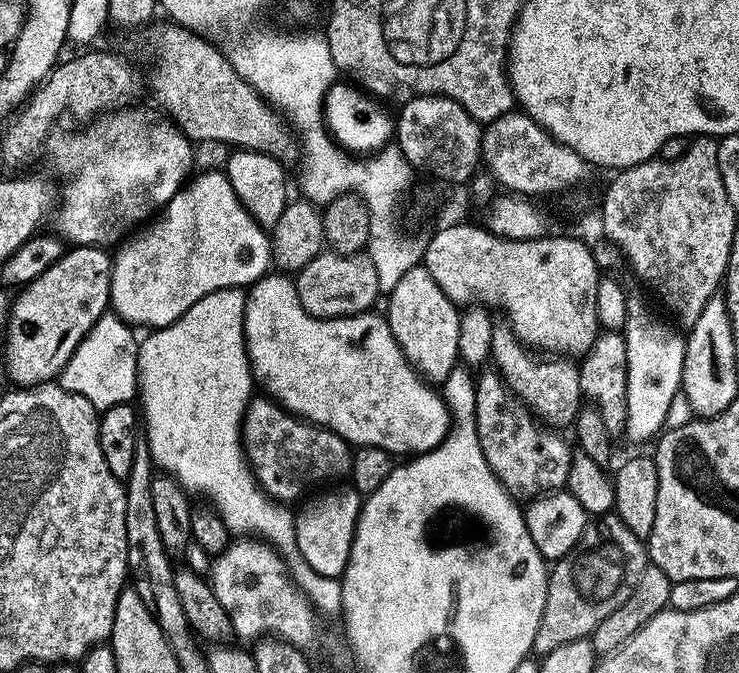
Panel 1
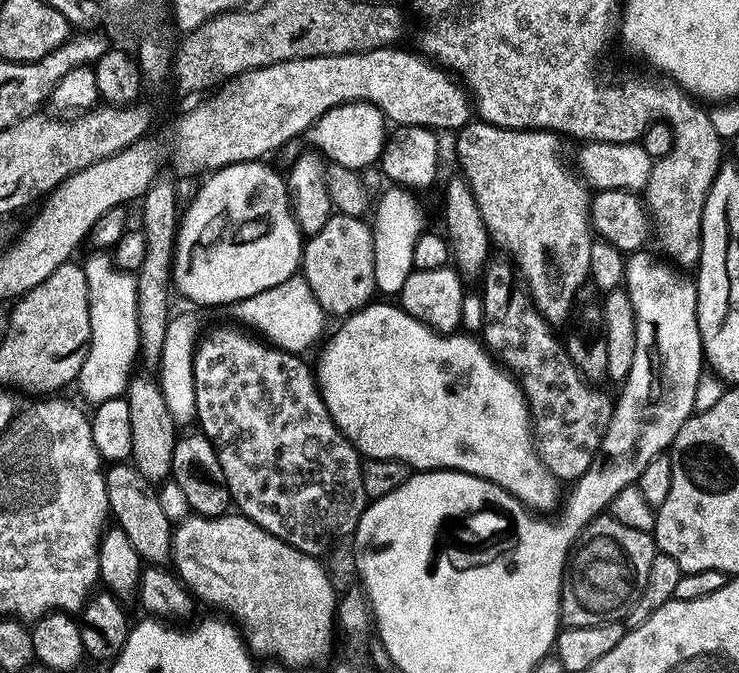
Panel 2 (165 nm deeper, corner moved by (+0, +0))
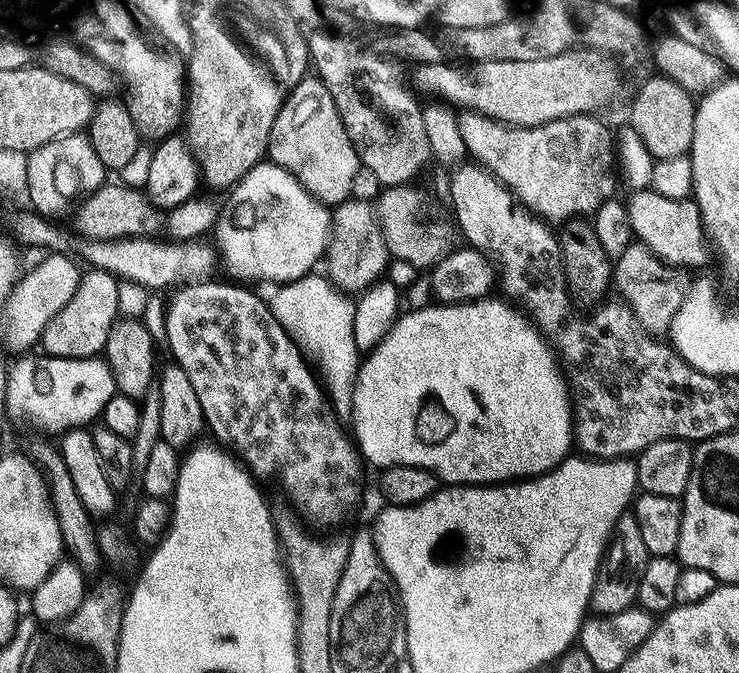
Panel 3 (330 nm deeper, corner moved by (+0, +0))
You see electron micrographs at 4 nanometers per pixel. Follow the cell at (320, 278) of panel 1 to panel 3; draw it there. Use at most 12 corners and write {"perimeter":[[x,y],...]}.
{"perimeter":[[346,199],[330,212],[326,275],[359,294],[390,257],[375,207]]}

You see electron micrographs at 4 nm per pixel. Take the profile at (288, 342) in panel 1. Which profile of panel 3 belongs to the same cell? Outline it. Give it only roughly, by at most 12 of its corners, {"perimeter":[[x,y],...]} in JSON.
{"perimeter":[[507,299],[405,311],[351,431],[448,486],[551,472],[570,388]]}

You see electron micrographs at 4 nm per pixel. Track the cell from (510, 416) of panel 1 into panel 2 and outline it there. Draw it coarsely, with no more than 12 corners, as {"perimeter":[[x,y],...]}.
{"perimeter":[[493,259],[482,343],[528,400],[540,461],[586,474],[614,400]]}

